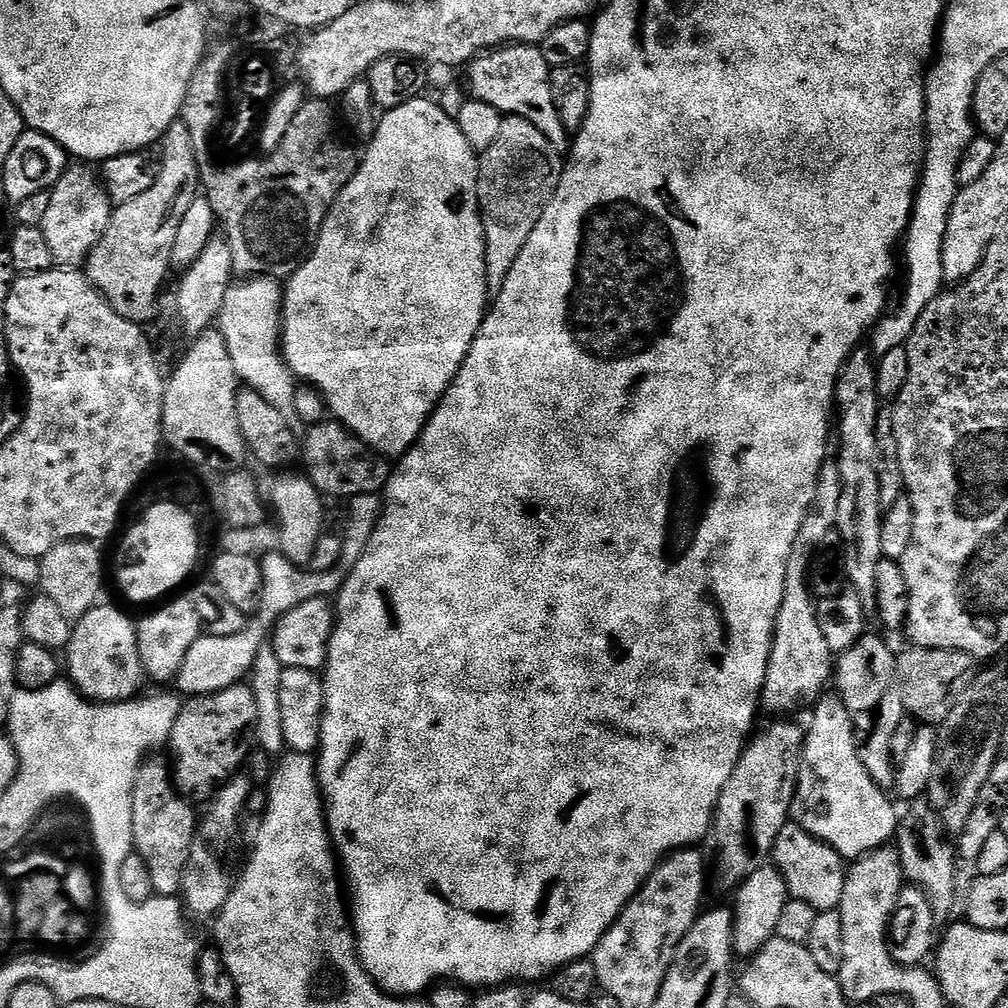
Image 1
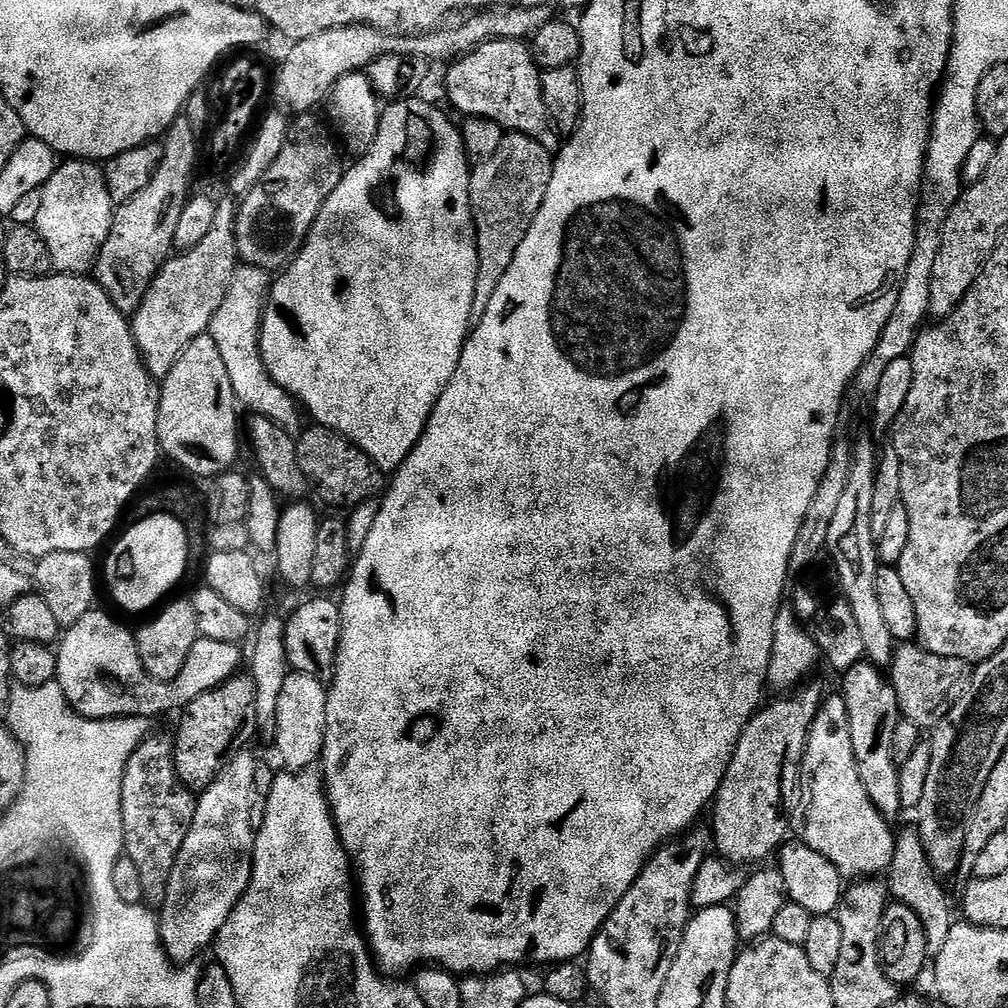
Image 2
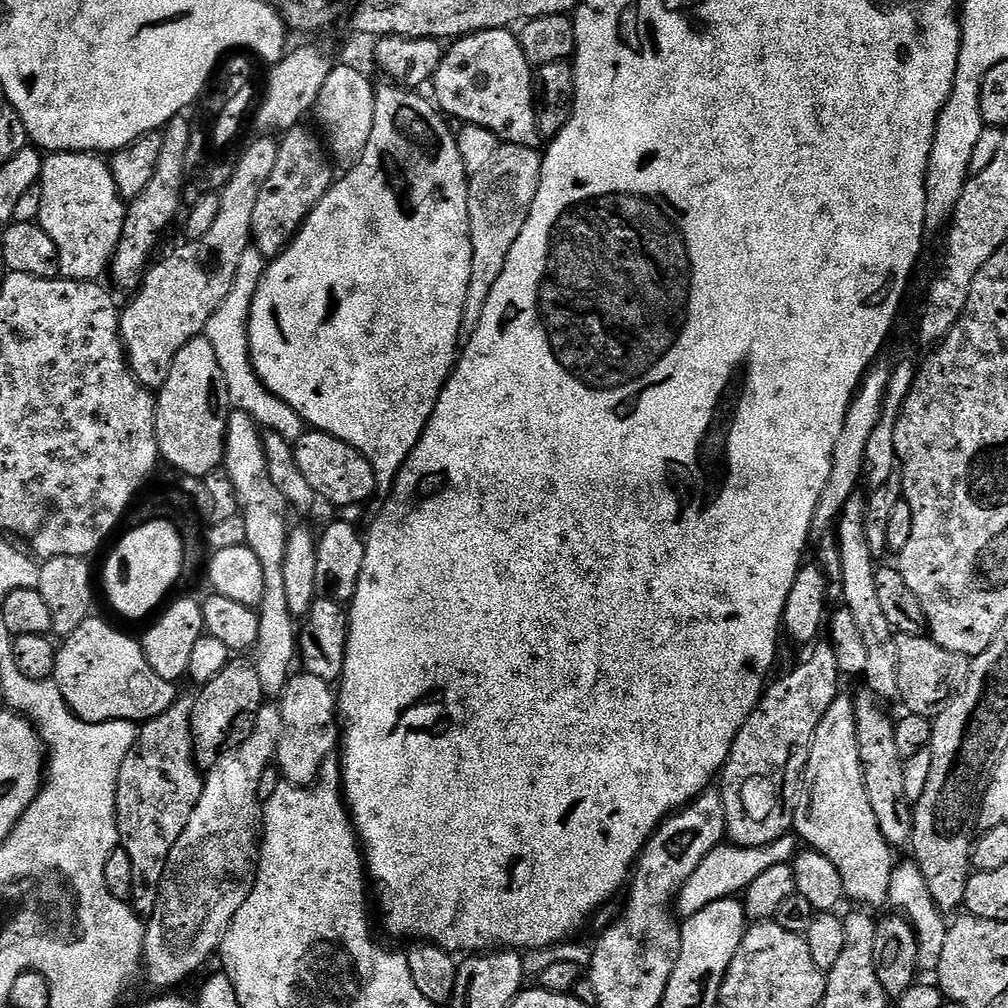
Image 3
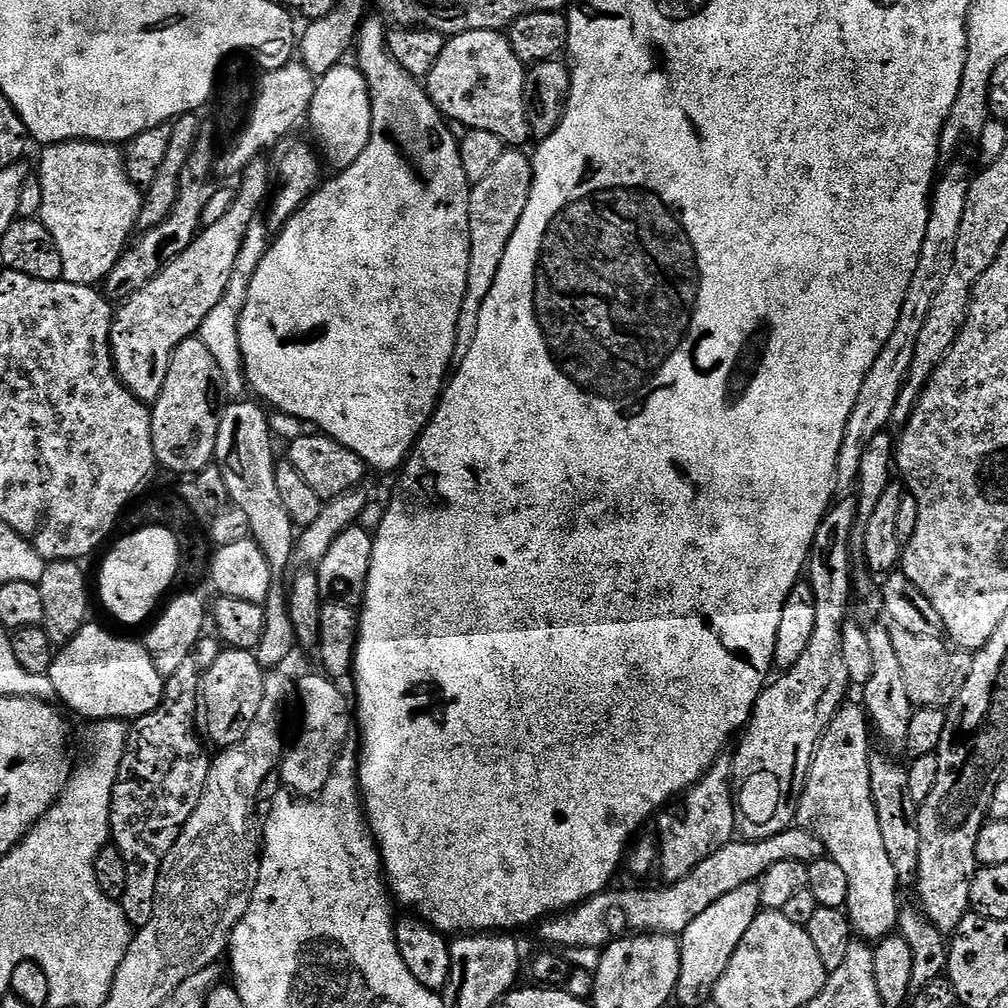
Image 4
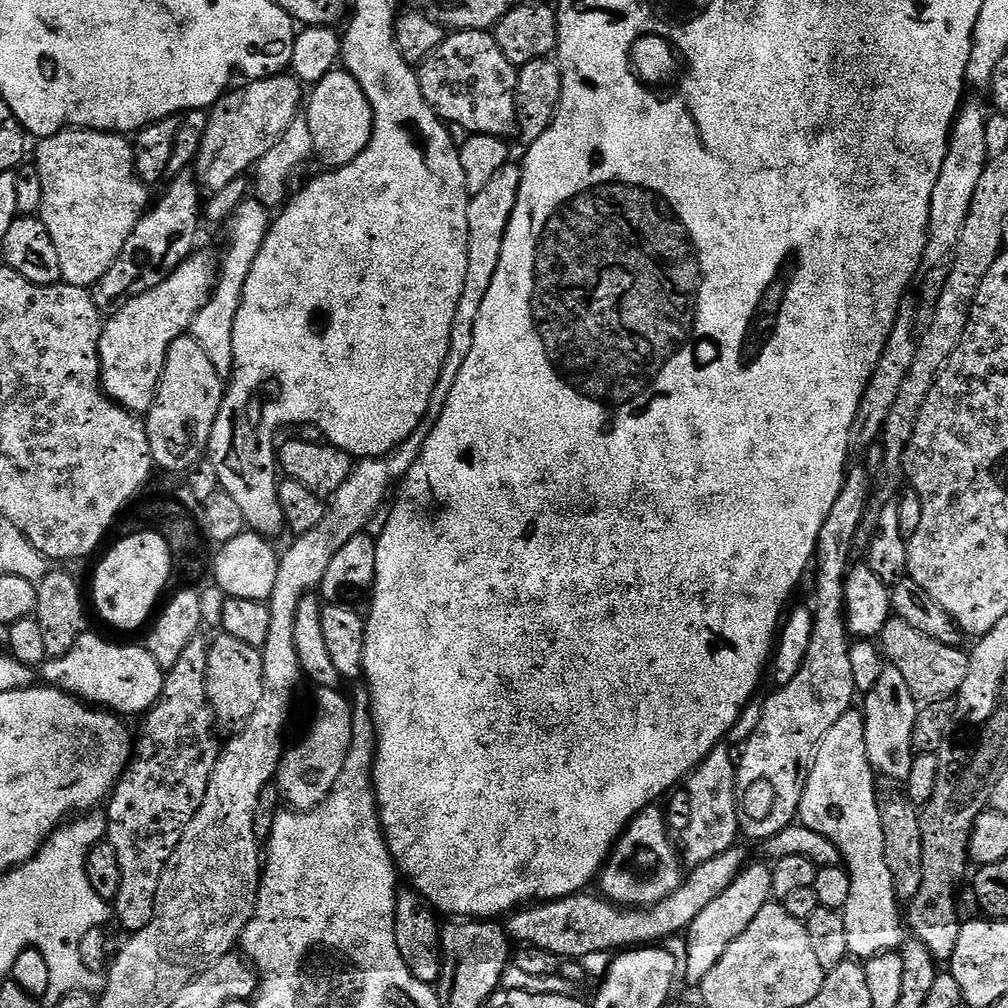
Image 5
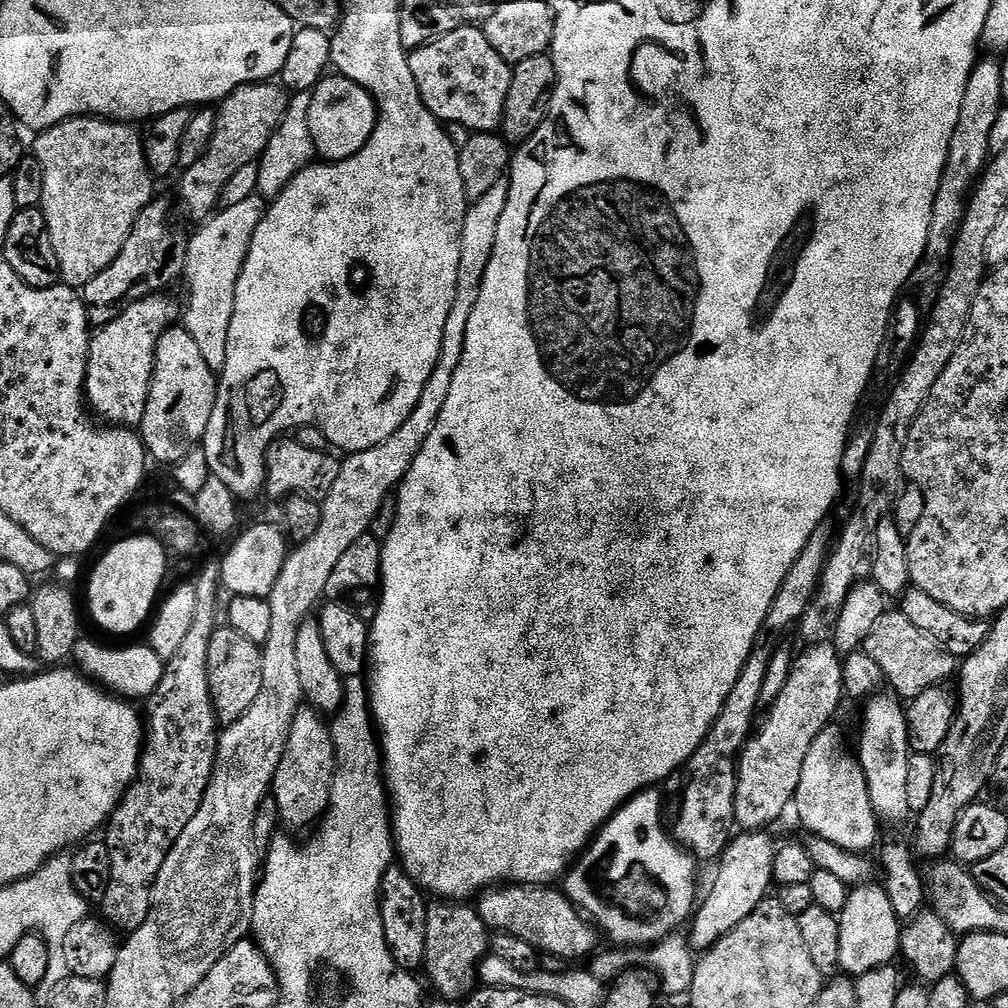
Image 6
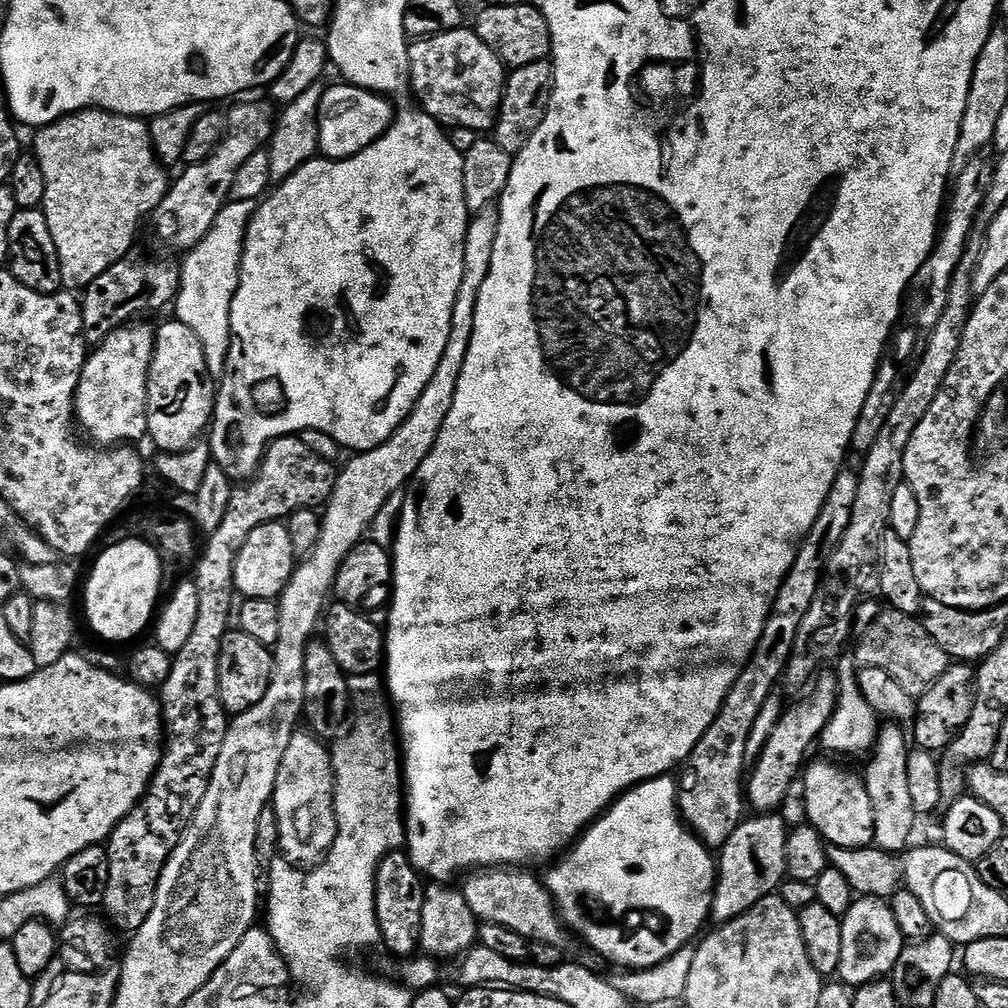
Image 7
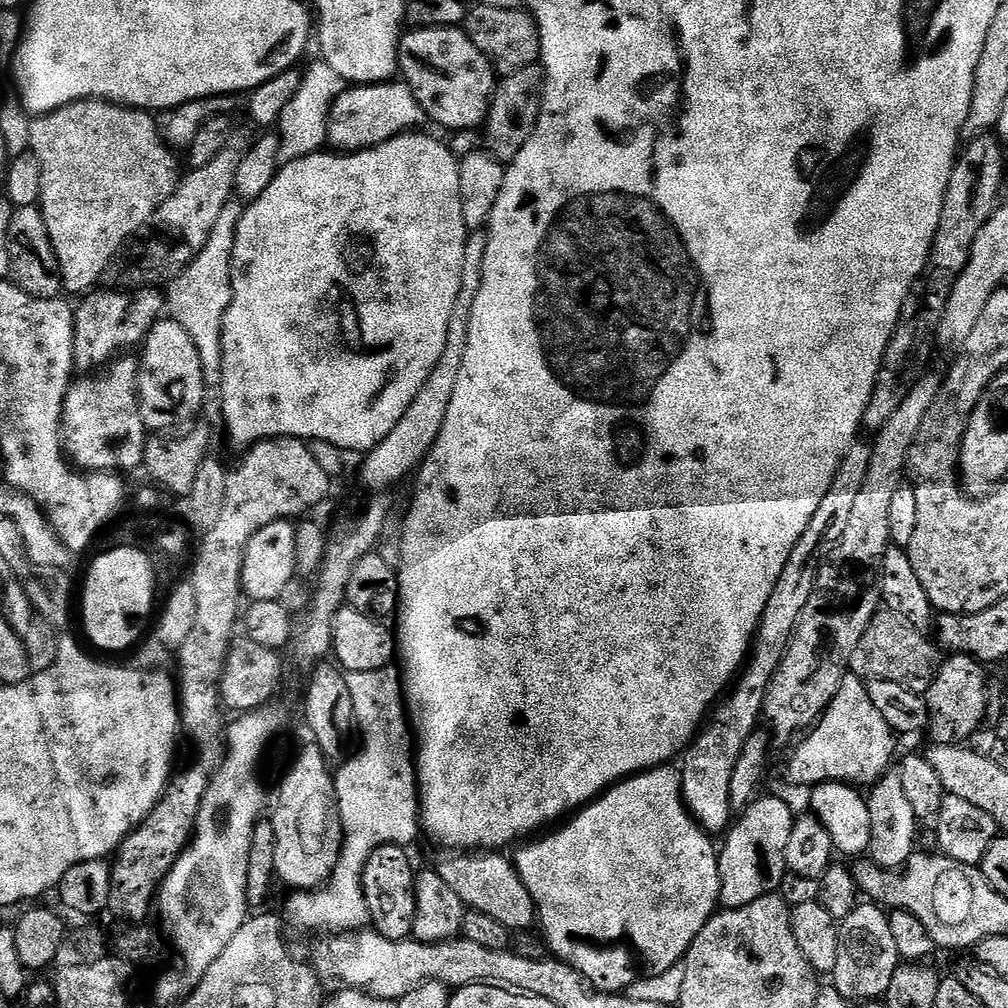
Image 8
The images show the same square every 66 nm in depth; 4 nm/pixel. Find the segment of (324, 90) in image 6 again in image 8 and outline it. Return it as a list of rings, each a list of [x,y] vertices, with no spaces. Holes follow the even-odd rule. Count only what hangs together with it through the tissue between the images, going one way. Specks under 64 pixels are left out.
[[[403,82],[348,86],[328,115],[327,143],[344,154],[361,152],[363,148],[378,146],[402,132],[419,129],[425,120],[422,106],[418,106],[414,94]]]

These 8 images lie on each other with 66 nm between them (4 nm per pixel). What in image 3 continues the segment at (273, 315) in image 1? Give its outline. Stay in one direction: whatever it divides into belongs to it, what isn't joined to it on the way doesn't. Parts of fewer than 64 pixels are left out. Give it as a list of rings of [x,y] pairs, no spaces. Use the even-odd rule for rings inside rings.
[[[249,246],[242,254],[242,262],[238,262],[238,274],[234,278],[234,286],[230,286],[230,294],[214,310],[206,329],[206,338],[210,346],[214,346],[214,354],[218,354],[218,366],[222,366],[222,378],[228,387],[228,403],[237,412],[244,412],[261,429],[282,434],[282,438],[295,441],[302,438],[306,430],[304,419],[298,415],[282,398],[278,398],[258,377],[252,365],[250,346],[248,345],[248,319],[250,306],[254,302],[254,294],[258,290],[260,280],[264,277],[266,258],[255,246]]]

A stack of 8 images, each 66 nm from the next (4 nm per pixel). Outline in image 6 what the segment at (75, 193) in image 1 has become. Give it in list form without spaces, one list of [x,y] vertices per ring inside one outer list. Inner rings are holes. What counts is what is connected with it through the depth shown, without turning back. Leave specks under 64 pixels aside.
[[[75,116],[53,128],[45,128],[36,140],[34,155],[42,162],[42,202],[40,208],[50,230],[50,242],[54,242],[54,254],[58,254],[60,278],[69,288],[82,290],[90,278],[98,278],[114,258],[126,246],[130,230],[138,214],[154,198],[154,177],[148,168],[144,141],[133,125],[119,120],[106,120],[94,116]]]

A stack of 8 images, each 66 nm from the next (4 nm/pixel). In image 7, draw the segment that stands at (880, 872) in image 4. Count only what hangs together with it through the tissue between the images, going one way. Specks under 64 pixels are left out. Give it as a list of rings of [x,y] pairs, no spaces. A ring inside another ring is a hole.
[[[814,760],[802,776],[807,823],[819,830],[833,848],[869,847],[874,841],[874,810],[870,810],[870,794],[866,794],[863,779],[828,760]],[[865,896],[853,899],[850,910],[841,919],[842,962],[838,980],[841,985],[855,990],[864,984],[885,979],[898,962],[898,954],[906,946],[902,930],[898,930],[898,918],[894,918],[892,905],[879,896]]]

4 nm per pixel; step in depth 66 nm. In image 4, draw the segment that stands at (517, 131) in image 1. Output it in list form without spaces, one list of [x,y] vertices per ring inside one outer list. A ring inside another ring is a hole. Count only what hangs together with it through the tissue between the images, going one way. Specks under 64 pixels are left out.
[[[506,150],[502,154],[502,158],[498,158],[498,162],[494,162],[493,168],[480,180],[475,181],[471,185],[468,193],[468,233],[470,234],[470,270],[466,278],[466,294],[462,298],[462,310],[458,314],[458,326],[456,327],[456,351],[463,354],[470,346],[470,342],[474,338],[474,334],[478,330],[478,314],[482,310],[482,302],[486,302],[486,294],[490,294],[490,286],[494,286],[494,278],[498,278],[498,266],[502,266],[502,254],[506,254],[506,246],[510,242],[510,238],[514,234],[514,230],[518,226],[518,218],[522,218],[522,210],[526,208],[526,202],[530,196],[530,186],[532,185],[532,162],[527,155],[523,156],[523,151]]]

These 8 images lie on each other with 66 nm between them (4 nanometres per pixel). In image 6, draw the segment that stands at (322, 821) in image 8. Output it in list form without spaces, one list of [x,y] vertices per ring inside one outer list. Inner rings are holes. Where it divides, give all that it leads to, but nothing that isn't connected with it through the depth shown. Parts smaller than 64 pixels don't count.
[[[301,706],[298,714],[294,714],[286,754],[282,754],[282,762],[274,774],[270,789],[270,795],[278,802],[280,823],[285,829],[308,828],[312,823],[313,827],[323,817],[328,810],[335,773],[336,747],[329,721],[317,709]]]

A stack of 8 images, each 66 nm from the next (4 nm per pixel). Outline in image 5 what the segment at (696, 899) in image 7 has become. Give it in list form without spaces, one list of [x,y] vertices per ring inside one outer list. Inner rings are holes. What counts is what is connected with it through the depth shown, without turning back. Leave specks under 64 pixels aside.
[[[653,806],[639,812],[604,861],[598,884],[604,887],[603,895],[609,901],[623,902],[628,906],[651,906],[657,900],[665,900],[680,885],[682,872],[676,869],[678,856],[668,841],[665,813],[658,809]]]

